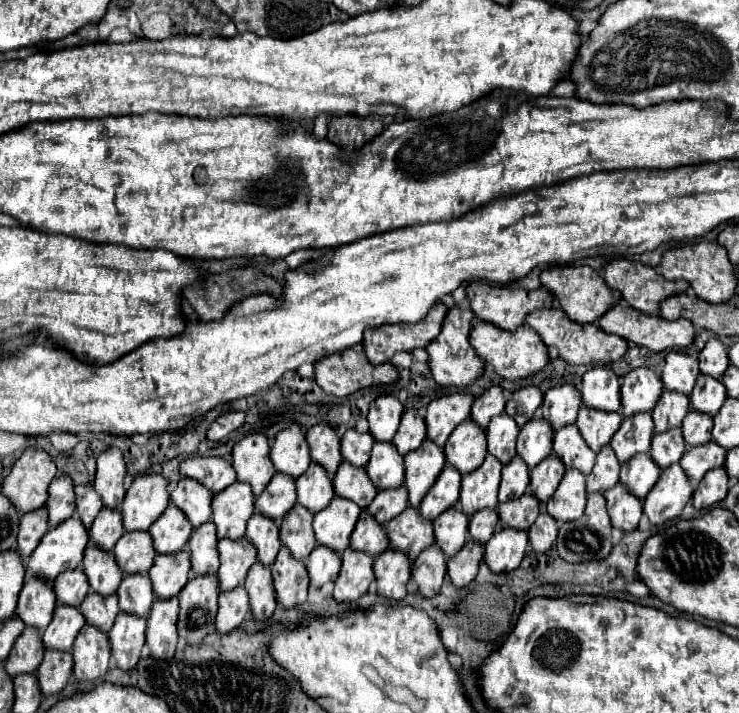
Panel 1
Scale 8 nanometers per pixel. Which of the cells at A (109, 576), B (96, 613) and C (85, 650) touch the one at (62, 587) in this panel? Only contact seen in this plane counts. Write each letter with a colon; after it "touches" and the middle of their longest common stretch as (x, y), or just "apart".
A: touches (86, 577)
B: touches (83, 598)
C: apart

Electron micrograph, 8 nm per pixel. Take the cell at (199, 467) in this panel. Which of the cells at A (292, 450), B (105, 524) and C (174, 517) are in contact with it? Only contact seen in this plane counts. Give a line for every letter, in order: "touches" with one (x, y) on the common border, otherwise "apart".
A: apart
B: apart
C: apart

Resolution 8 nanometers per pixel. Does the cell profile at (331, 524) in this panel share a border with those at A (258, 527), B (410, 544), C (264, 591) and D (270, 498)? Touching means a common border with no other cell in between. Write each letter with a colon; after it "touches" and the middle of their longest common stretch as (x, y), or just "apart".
A: apart
B: apart
C: apart
D: apart

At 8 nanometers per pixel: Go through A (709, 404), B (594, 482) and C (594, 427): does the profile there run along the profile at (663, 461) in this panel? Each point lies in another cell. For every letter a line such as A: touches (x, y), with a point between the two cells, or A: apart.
A: apart
B: apart
C: apart

